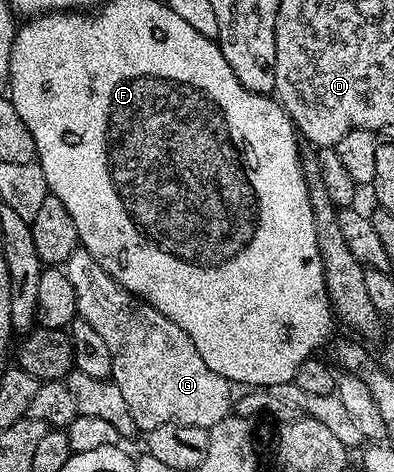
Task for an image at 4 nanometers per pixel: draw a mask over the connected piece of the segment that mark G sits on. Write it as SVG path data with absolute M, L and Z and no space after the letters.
M77 250L68 260L66 271L70 286L74 286L79 319L90 322L90 326L94 326L96 333L102 337L102 342L106 342L112 363L110 379L116 383L118 390L122 390L126 397L126 406L130 406L132 423L139 431L141 428L141 433L147 434L154 430L154 426L167 424L185 424L209 429L230 415L234 408L233 385L226 378L222 378L222 374L214 374L214 370L210 370L210 366L202 362L202 354L198 354L190 334L186 334L182 326L170 322L166 314L150 306L147 300L140 299L133 292L127 292L117 280L110 278L110 274L106 274L102 266L98 266L98 262L94 262L94 258L90 258L86 251Z

